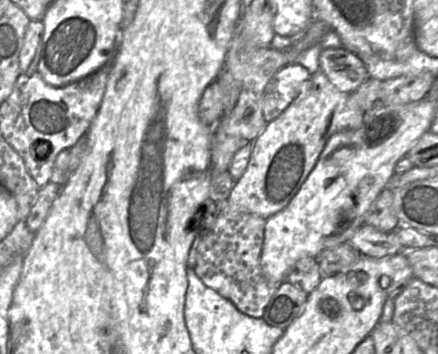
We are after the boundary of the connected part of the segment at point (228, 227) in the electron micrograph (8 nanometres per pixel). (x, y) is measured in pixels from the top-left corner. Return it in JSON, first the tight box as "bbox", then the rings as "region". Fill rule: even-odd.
{"bbox":[194,204,279,318],"region":[[[222,204],[214,227],[201,237],[194,267],[197,276],[207,287],[231,301],[240,312],[253,318],[262,318],[267,304],[279,286],[264,276],[260,265],[265,224],[266,219],[259,215],[236,212]]]}

